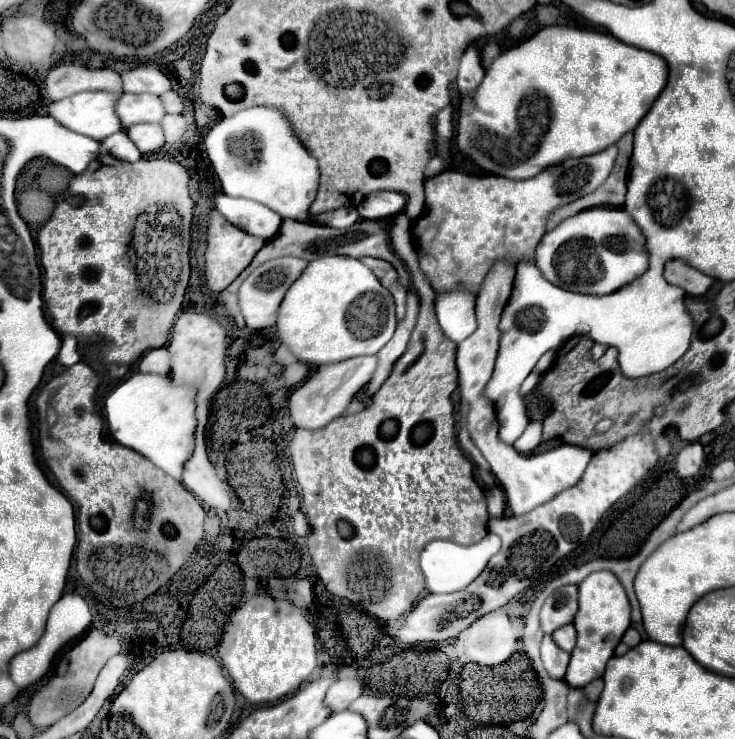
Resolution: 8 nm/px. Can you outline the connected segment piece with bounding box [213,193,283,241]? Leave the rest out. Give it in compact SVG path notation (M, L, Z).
M217 193L213 195L213 205L221 215L225 215L227 221L233 221L233 225L237 225L239 229L247 229L247 233L263 237L265 241L273 239L283 221L265 205L243 197L229 197L225 193Z

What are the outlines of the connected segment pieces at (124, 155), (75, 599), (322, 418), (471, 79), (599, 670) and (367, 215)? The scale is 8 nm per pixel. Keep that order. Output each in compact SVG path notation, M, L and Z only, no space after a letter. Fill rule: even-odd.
M121 129L121 131L113 133L111 137L107 137L101 143L101 151L109 153L117 159L123 159L123 161L139 161L141 159L141 151L133 145L133 141L129 141L125 129Z
M63 593L61 599L53 605L53 609L49 611L49 621L47 621L47 631L45 635L39 639L37 645L33 645L31 649L27 651L21 651L17 653L11 661L9 661L9 677L13 677L13 683L19 685L19 689L27 689L29 685L41 681L47 671L51 669L51 663L53 663L53 657L57 655L57 651L61 651L67 643L71 643L73 639L81 637L89 627L91 627L91 621L93 621L93 613L87 605L87 601L77 595L77 593Z
M353 357L331 365L319 365L309 373L309 377L291 393L289 397L289 415L295 427L317 431L341 417L349 407L353 395L371 379L377 367L377 357Z
M473 43L465 49L461 61L459 61L459 77L457 77L457 85L461 95L471 93L483 79L485 69L481 65L481 51L479 47Z
M595 571L585 581L579 583L579 611L573 619L577 631L577 645L571 653L571 661L567 667L565 681L571 687L585 687L593 679L603 675L605 663L613 657L615 645L621 641L623 633L629 629L631 623L631 605L627 599L625 589L619 585L617 577L609 571Z
M381 191L381 193L371 193L367 197L367 203L363 201L357 211L363 219L383 219L383 217L393 217L395 213L405 209L405 195L401 193L389 193L389 191Z

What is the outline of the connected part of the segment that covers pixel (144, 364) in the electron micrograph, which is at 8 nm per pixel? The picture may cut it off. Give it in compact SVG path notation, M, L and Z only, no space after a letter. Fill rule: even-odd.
M165 347L151 349L143 355L143 359L137 365L139 373L157 373L157 375L167 375L171 367L171 357Z

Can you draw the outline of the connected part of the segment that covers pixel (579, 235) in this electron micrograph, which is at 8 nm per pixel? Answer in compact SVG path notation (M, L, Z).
M587 209L585 213L577 213L565 219L553 231L545 233L541 243L537 245L537 257L535 257L537 269L549 283L567 291L593 293L593 295L617 291L621 285L633 281L635 277L645 273L647 261L649 259L645 249L645 237L637 229L637 223L623 209Z

